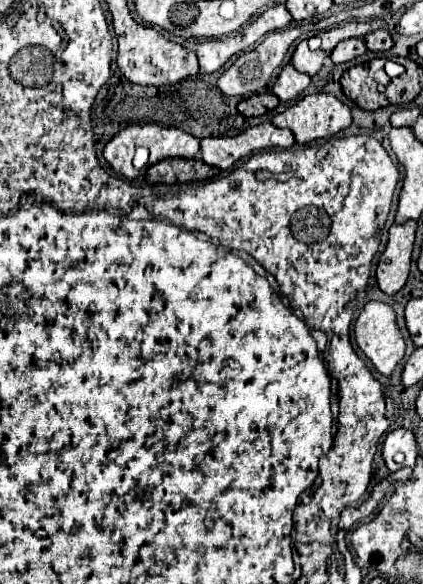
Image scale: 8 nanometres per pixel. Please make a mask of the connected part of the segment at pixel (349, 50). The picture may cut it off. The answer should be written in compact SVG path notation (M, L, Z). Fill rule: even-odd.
M351 39L351 41L341 41L337 47L335 47L335 53L331 53L331 61L333 63L347 63L347 61L353 61L355 57L363 55L367 51L365 47L365 41L363 39Z

